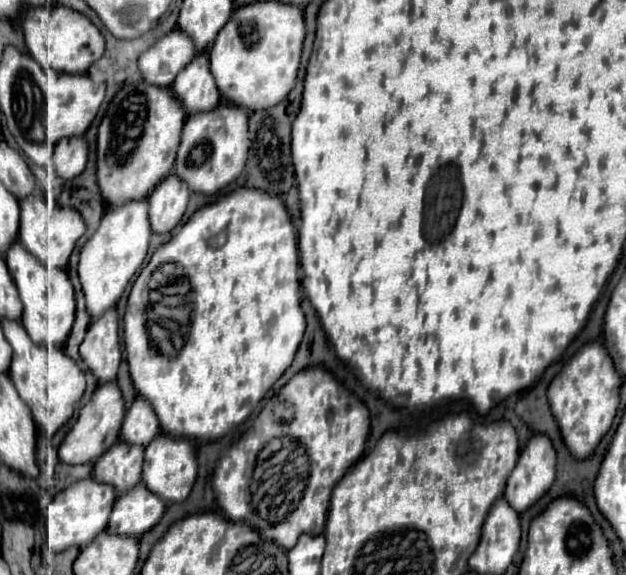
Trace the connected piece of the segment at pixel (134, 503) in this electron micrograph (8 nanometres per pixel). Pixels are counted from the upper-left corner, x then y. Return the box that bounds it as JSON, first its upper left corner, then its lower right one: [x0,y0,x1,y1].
[107,484,165,536]

